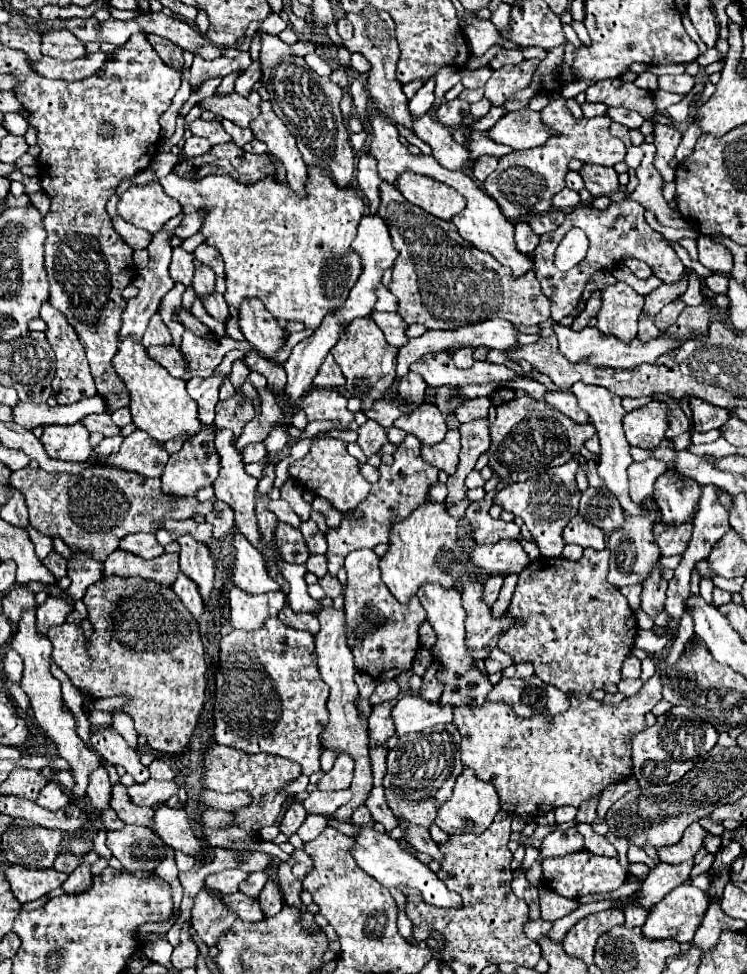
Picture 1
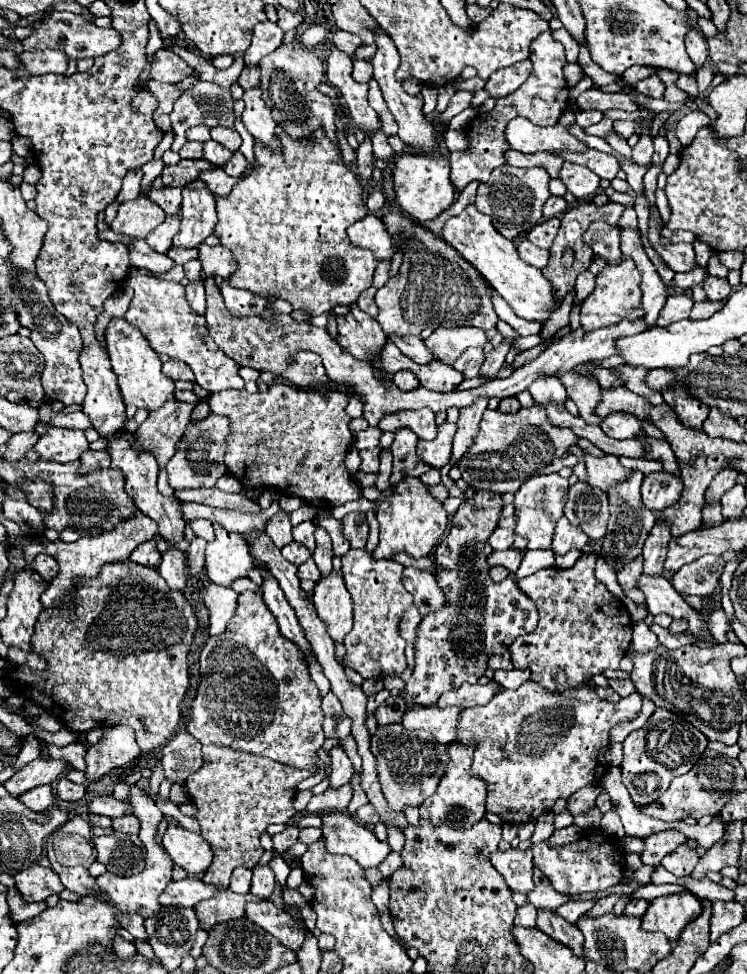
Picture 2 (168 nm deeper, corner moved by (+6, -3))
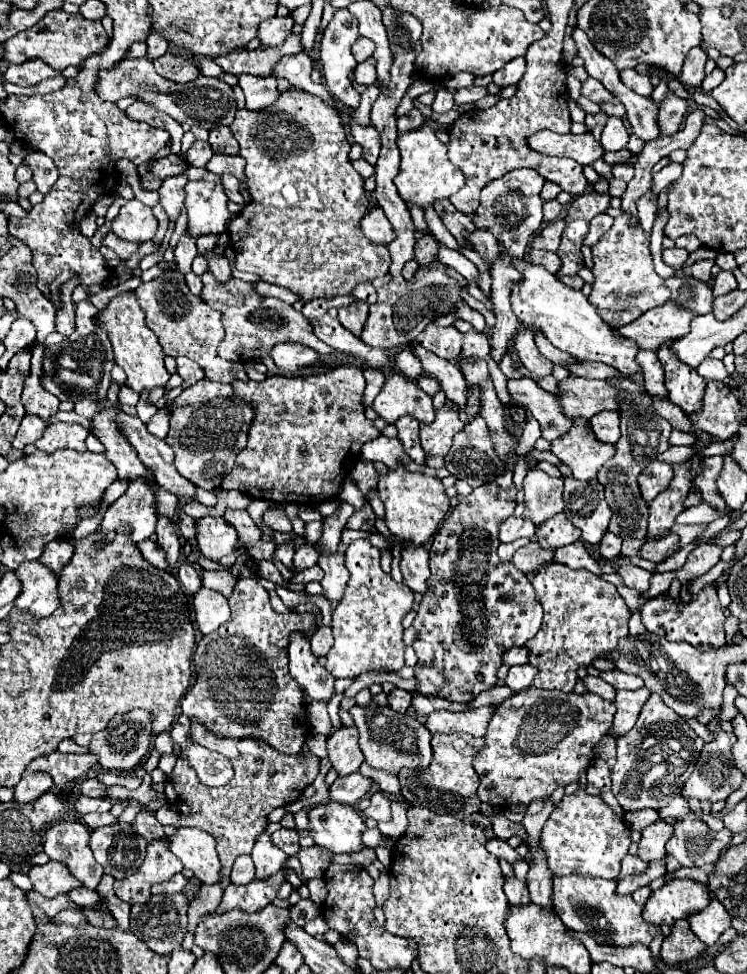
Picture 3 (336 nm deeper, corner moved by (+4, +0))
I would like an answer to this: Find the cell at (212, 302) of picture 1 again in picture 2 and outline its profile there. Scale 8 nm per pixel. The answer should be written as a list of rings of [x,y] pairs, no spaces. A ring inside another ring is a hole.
[[[189,282],[185,288],[185,296],[187,302],[191,304],[191,308],[199,314],[205,312],[205,290],[203,290],[203,282]]]

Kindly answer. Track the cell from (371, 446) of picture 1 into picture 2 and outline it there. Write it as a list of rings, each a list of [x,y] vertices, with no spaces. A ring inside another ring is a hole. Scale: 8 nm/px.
[[[373,448],[373,450],[361,450],[361,472],[371,472],[371,474],[377,474],[379,470],[379,448]]]

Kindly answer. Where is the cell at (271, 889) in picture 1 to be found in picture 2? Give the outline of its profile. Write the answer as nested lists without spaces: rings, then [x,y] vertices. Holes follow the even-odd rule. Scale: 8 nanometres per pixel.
[[[255,866],[253,868],[253,882],[251,882],[251,894],[259,898],[269,898],[275,888],[275,876],[269,866]]]

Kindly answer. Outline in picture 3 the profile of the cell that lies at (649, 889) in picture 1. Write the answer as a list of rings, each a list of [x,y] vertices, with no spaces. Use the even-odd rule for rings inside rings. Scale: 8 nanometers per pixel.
[[[693,811],[681,817],[675,825],[673,837],[667,841],[667,853],[673,855],[683,867],[701,867],[715,863],[719,851],[731,841],[731,831],[713,831]]]

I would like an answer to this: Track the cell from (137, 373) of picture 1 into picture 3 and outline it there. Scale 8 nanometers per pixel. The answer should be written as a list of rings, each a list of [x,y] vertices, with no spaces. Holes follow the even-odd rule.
[[[123,293],[123,295],[111,299],[111,303],[99,313],[99,321],[103,323],[103,329],[107,331],[109,341],[113,345],[115,363],[127,375],[127,383],[125,383],[127,387],[131,387],[137,393],[143,393],[143,391],[153,391],[155,387],[167,385],[171,375],[163,363],[165,353],[159,347],[157,337],[143,323],[143,311],[141,311],[139,303],[135,303],[133,293]]]

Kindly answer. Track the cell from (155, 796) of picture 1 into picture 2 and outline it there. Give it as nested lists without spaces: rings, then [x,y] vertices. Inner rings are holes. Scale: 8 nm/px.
[[[97,796],[87,806],[89,806],[91,814],[103,814],[109,818],[121,818],[127,808],[125,802],[119,802],[113,796]]]

